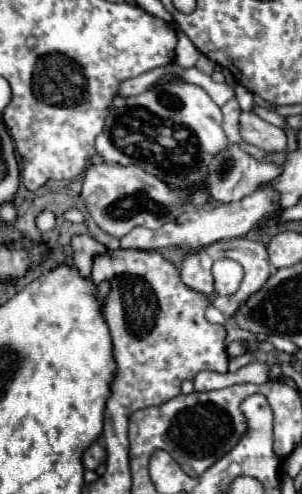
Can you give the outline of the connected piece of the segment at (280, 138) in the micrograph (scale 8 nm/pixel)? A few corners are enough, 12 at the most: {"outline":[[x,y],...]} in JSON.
{"outline":[[256,113],[240,115],[244,141],[270,153],[286,151],[286,133]]}

